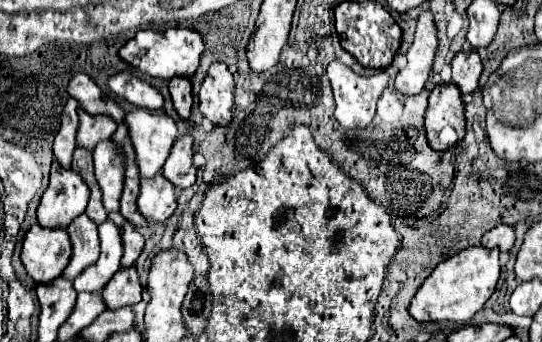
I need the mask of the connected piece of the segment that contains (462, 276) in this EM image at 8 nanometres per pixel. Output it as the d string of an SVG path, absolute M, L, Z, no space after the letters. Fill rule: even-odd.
M499 225L483 235L481 247L467 247L457 255L441 261L415 293L409 305L409 315L419 323L449 321L449 323L463 325L471 321L473 315L483 309L483 305L495 291L497 279L501 273L499 251L511 251L513 243L515 243L515 229L507 225ZM493 247L497 247L499 251Z

